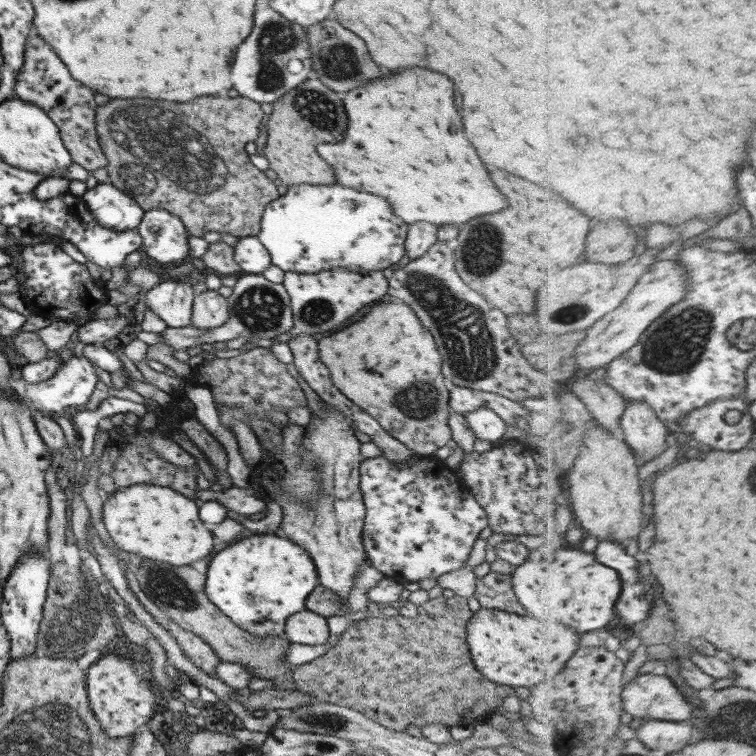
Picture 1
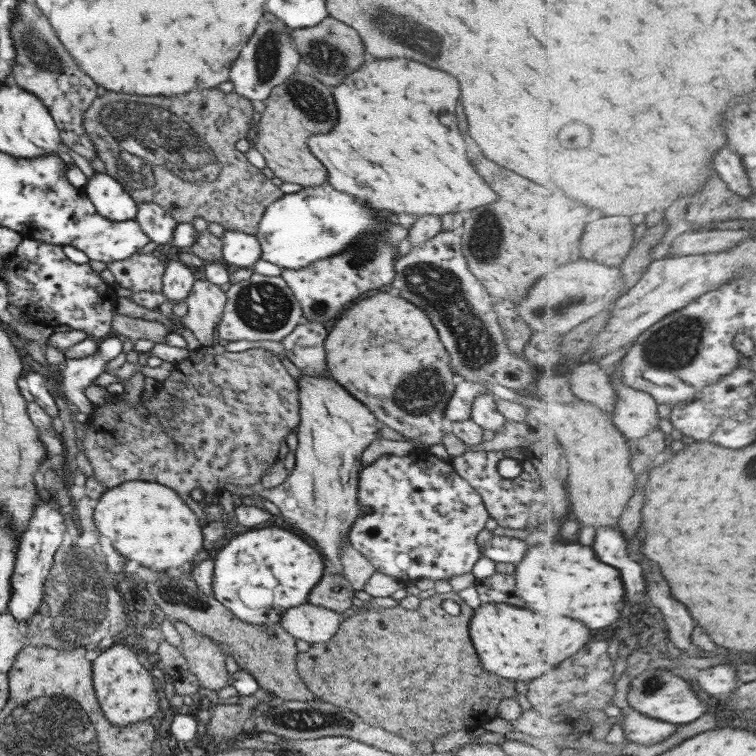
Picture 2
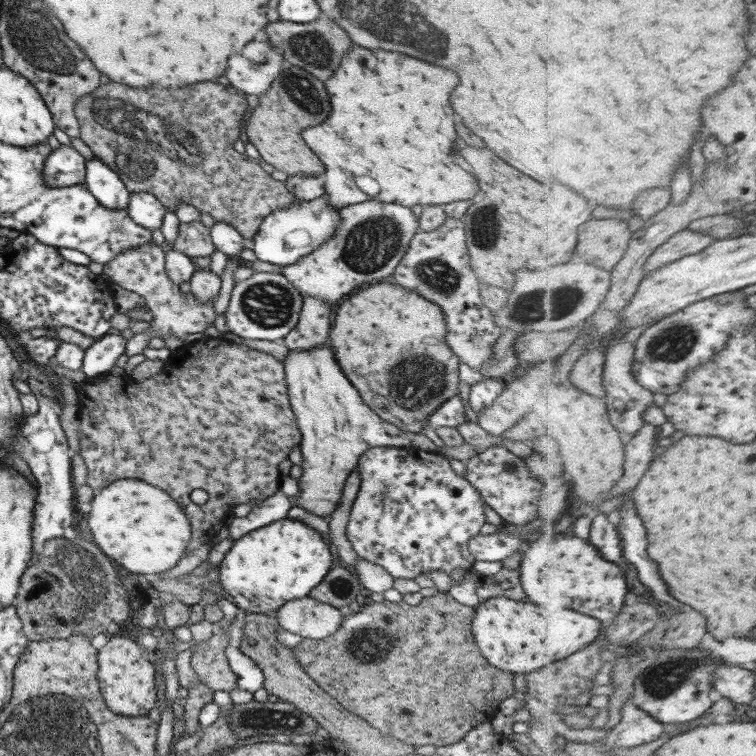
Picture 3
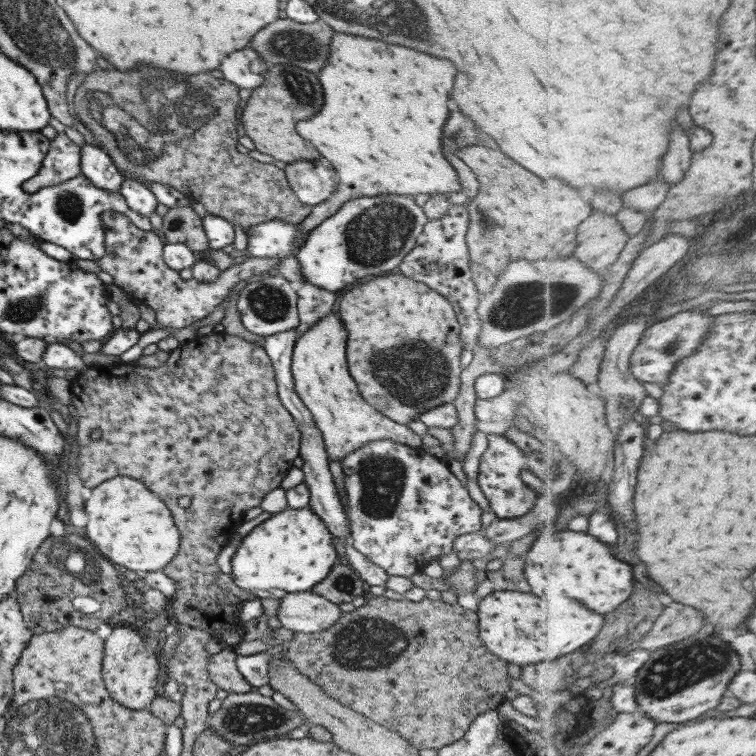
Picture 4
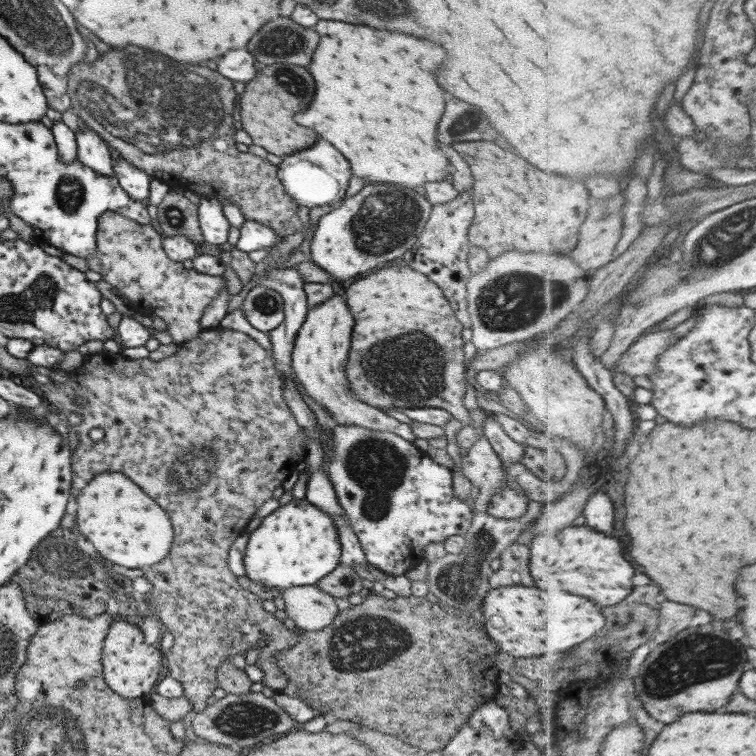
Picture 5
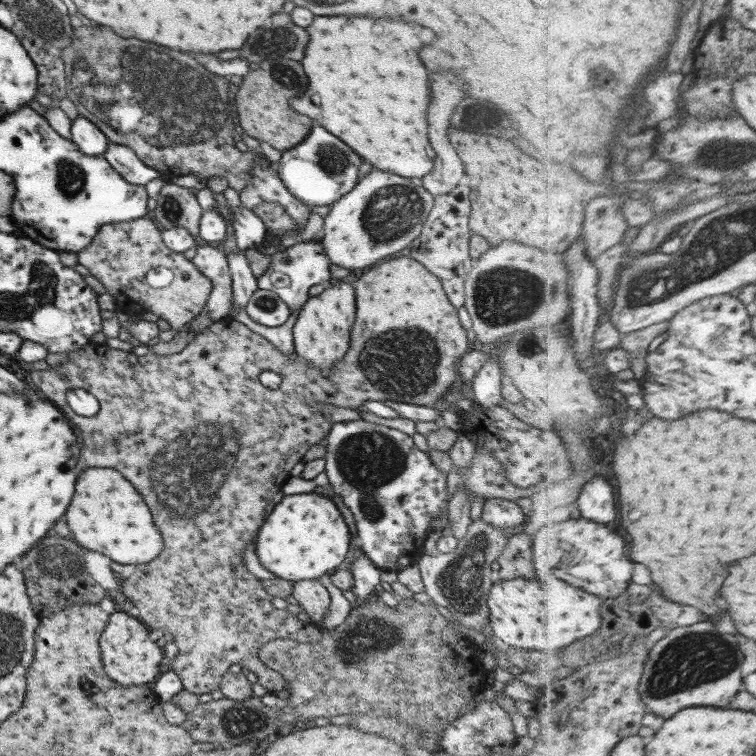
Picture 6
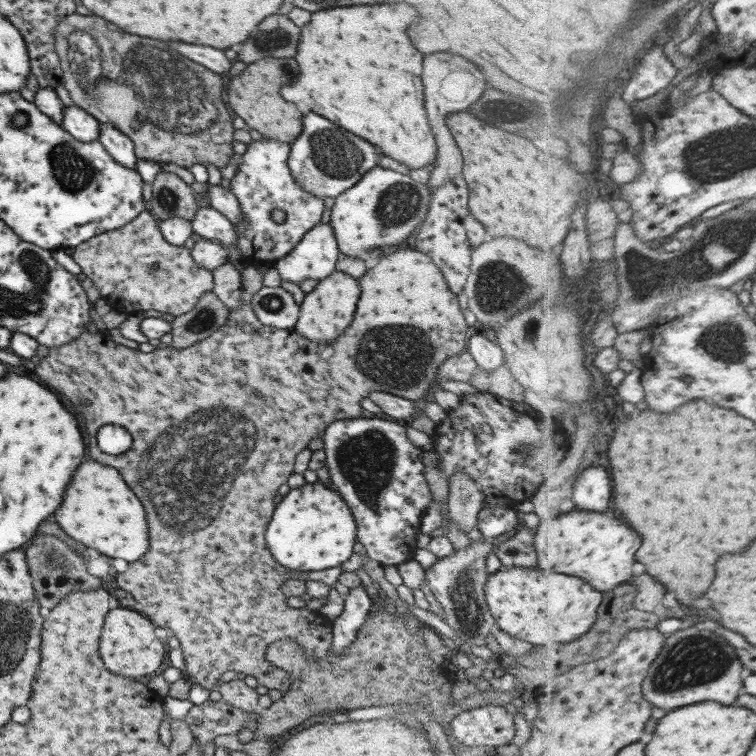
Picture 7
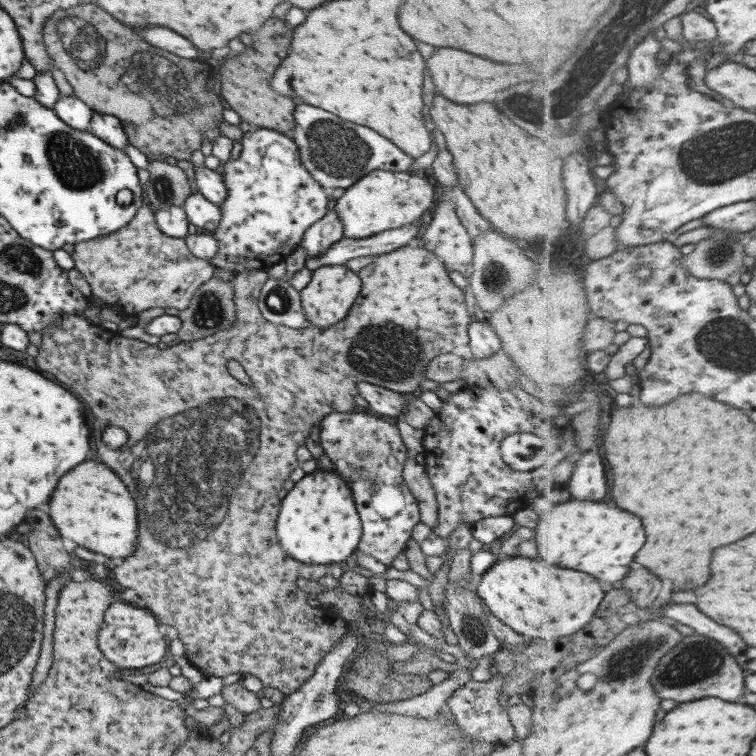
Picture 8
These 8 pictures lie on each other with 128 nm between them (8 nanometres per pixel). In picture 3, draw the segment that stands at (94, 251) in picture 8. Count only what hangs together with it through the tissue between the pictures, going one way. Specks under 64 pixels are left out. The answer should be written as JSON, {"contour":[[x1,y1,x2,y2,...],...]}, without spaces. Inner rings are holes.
{"contour":[[353,44,353,48,349,52,345,53,345,56,341,57,341,64,339,68,323,82,327,88,325,92,329,94,329,102,331,102,331,114,317,126,310,126,304,128,300,135,302,136,303,142,307,145,307,148,315,154,315,156,323,163,324,172,321,174,323,177,323,188,324,195,326,196,326,201,332,208,343,208,344,206,349,206,350,204,357,204,358,202,363,202,366,200,376,200,379,202,392,202,401,206,406,206,411,208,415,204,420,204,421,206,429,205,444,205,448,202,453,202,453,200,467,200,471,196,475,196,475,184,473,184,473,178,471,174,467,174,463,168,455,166,455,162,451,160,449,156,449,148,455,140,455,124,453,124,453,110,449,106,449,94,451,90,455,88,457,84,457,74,447,70,447,68,441,68,441,66,433,66,433,64,427,64,427,62,421,62,417,58,409,58,405,54,397,54,397,52,387,52,387,50,365,50,365,48,359,48,359,45],[357,176,365,176,365,178,371,178,375,180,379,185,379,192,375,192,373,196,369,196,367,192,363,192,355,178],[152,240,136,247,120,250,119,254,116,254,102,266,102,272,111,277,113,283,118,284,121,288,142,296,145,307,151,314,148,329,141,334,134,334,126,340,125,356,129,357,141,353,149,339,162,334,173,334,173,336,179,338,181,335,185,336,188,333,203,332,210,323,213,323,216,316,213,313,213,301,199,303,191,291,181,292,179,287,171,282,163,269,161,247,153,243]]}

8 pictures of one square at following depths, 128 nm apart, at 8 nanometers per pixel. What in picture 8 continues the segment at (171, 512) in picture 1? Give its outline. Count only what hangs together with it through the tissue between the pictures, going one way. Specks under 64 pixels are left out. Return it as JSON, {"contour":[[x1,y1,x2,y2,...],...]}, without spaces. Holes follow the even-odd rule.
{"contour":[[93,460,81,462,59,478,49,500,49,516,63,538,69,538,105,558,125,559,135,548,135,502,119,478]]}

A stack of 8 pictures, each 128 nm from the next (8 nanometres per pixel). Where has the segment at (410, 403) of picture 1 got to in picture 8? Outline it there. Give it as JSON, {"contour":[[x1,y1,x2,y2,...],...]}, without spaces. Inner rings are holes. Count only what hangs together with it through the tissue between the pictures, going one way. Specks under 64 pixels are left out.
{"contour":[[413,244,400,246,380,255,373,256,369,264,363,266,356,272,361,280,361,292,355,297,353,304,347,314,338,320,334,325,320,329,309,325,302,329,289,328,276,325,263,318,257,308,258,294,262,284,266,281,267,271,245,270,236,273,232,281,233,300,236,306,236,321,231,328,219,330,211,336,198,338,189,342,174,342,167,348,159,349,135,338,127,338,111,330,104,329,99,324,92,324,81,315,67,313,52,327,43,329,41,341,37,346,37,355,34,363,39,370,59,380,61,386,67,386,81,402,85,394,85,404,91,414,91,440,93,446,97,448,97,458,113,470,121,482,127,486,131,498,137,502,137,546,131,556,123,559,117,567,113,567,115,582,127,590,135,590,138,598,135,598,135,607,142,607,143,610,151,611,160,624,173,626,178,632,178,639,184,644,184,657,191,663,204,678,219,677,227,674,253,674,263,684,277,688,284,695,298,689,302,682,305,682,321,662,321,659,346,635,346,622,337,617,337,614,328,612,326,608,313,608,307,604,305,599,307,593,297,590,295,579,301,576,303,580,315,581,325,575,323,564,301,564,283,554,277,538,275,538,275,522,279,512,279,498,277,492,281,490,285,479,289,478,290,472,299,467,295,457,295,451,299,446,305,446,305,438,309,436,311,427,319,426,321,419,326,414,352,412,353,396,357,394,356,382,368,382,375,386,388,388,393,392,398,392,406,397,416,395,419,382,424,378,424,367,434,357,443,353,451,352,455,346,461,346,468,342,466,333,469,320,465,302,463,302,463,292,449,278,439,262,436,254,429,252,423,247,416,247],[389,340,389,342,385,342],[228,360,236,360,246,372,251,386,241,384,233,376,229,375,225,364],[167,416,167,418,165,418],[105,426,117,426,127,432,127,442,121,450,109,450,101,442,101,432],[133,442,133,444,131,444],[131,444,131,446,129,446],[129,446,129,448,127,448],[149,482,149,486,147,486],[149,488,149,490,147,490],[149,496,149,498,147,498],[149,502,149,510,147,510],[229,502,229,504,227,504],[229,506,229,508,227,508],[211,532,211,534,209,534],[209,534,209,536,207,536],[207,536,207,538,205,538],[281,552,281,560,279,560],[287,592,297,593,296,599,289,599]]}

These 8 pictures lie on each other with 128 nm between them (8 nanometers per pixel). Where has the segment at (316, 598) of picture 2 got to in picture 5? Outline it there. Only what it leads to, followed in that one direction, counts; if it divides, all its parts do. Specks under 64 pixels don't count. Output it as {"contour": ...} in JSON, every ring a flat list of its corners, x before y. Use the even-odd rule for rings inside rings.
{"contour":[[338,565,330,574,320,578,315,585,333,598,347,598,361,590,361,580,350,567]]}

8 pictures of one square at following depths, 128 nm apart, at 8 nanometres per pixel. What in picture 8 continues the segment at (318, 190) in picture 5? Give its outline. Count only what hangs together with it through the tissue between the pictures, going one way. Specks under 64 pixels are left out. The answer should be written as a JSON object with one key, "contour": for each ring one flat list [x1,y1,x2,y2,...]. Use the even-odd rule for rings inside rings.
{"contour":[[307,104,295,105,292,115,294,127,289,137,298,148,303,168,325,190,346,189,373,169,413,172,410,171,414,161,412,156,405,154,392,142,366,126,345,122,335,114,329,114]]}

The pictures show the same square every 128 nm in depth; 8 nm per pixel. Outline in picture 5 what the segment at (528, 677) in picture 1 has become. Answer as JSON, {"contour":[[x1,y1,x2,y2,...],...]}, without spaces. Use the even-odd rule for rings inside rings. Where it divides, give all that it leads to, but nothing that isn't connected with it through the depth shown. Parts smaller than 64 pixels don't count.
{"contour":[[513,585,488,589,480,611,484,630,499,651,515,658,568,655,605,628,602,609,593,600,569,592,541,592,539,588]]}

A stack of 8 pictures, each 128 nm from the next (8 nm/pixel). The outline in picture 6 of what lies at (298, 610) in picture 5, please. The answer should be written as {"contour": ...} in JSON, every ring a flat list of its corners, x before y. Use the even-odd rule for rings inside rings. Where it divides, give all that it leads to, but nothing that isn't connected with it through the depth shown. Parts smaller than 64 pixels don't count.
{"contour":[[311,578,311,580,296,580,293,583,291,594,297,600,297,604,301,606,302,612,309,615,309,622,323,627,323,616,325,616,329,606,327,589,314,578]]}

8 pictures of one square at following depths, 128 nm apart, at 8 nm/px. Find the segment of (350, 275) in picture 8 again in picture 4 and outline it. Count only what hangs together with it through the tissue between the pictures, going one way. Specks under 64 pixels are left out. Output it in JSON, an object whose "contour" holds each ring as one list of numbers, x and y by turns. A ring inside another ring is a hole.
{"contour":[[333,313,326,314,296,338,290,360,293,390,323,438,325,460,341,462,349,452,377,440,393,440,404,446,420,448,420,436,413,434,407,426,393,422,361,398,348,373,345,338,347,333,341,320]]}

